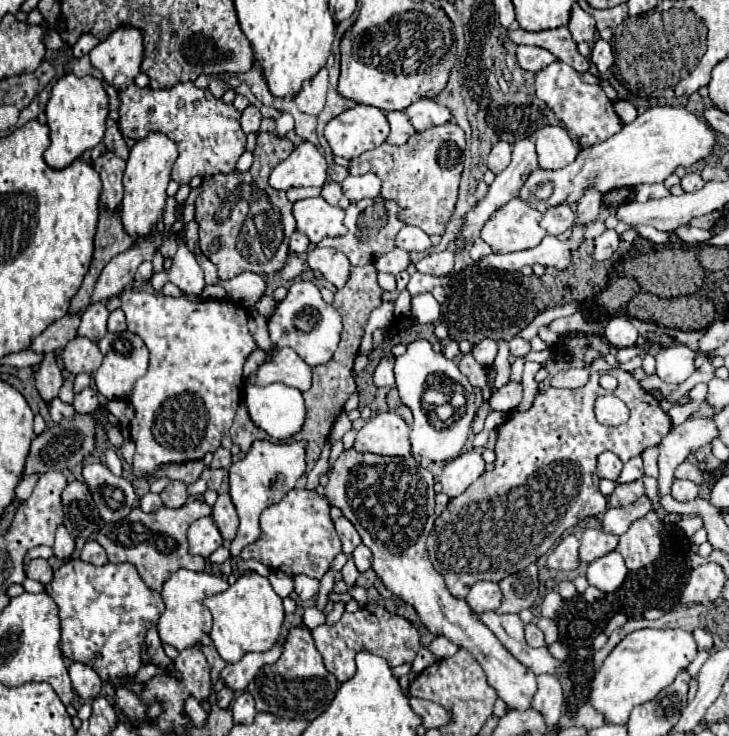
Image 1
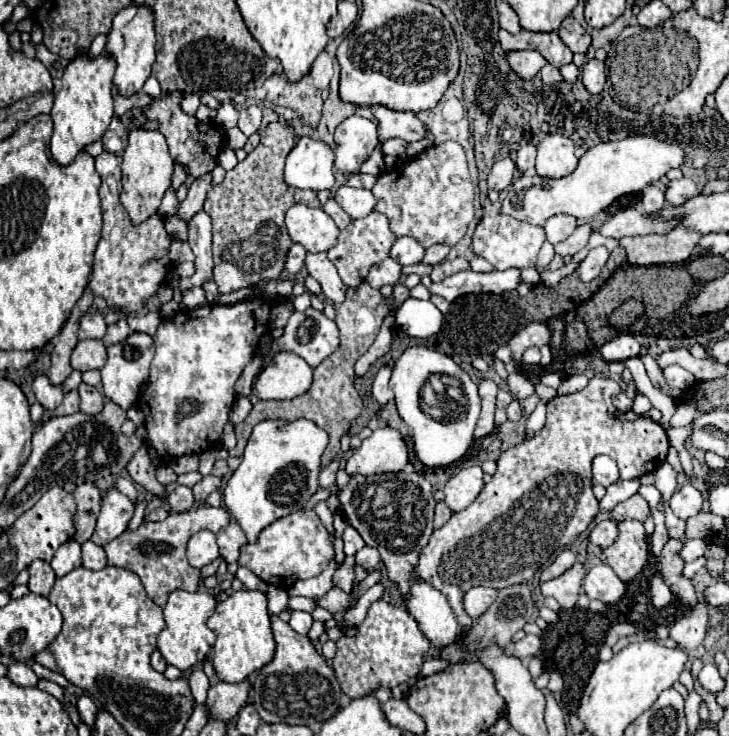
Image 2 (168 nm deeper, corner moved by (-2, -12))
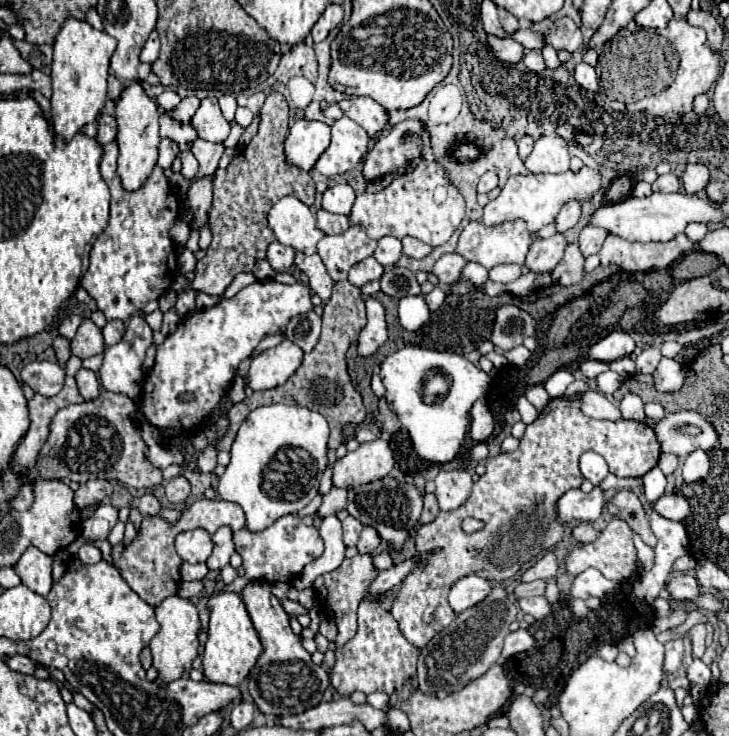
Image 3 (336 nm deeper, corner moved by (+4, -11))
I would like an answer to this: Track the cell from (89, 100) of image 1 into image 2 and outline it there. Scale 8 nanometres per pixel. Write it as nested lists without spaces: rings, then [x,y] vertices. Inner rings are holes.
[[[106,52],[100,56],[90,58],[88,54],[76,54],[62,74],[62,88],[56,94],[52,106],[52,120],[54,120],[54,134],[50,142],[52,158],[66,166],[74,162],[76,154],[84,150],[86,144],[96,142],[104,136],[112,116],[114,116],[114,102],[112,102],[112,76],[114,76],[116,60],[110,58]]]

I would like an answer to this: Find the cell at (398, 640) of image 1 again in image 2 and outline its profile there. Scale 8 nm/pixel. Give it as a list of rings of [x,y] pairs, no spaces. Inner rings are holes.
[[[376,600],[366,614],[366,620],[360,624],[356,636],[342,636],[336,642],[336,656],[332,668],[340,682],[340,688],[350,698],[360,698],[376,692],[378,688],[394,688],[400,682],[408,682],[412,676],[418,676],[426,654],[430,650],[430,640],[420,632],[416,620],[404,608],[384,604]]]

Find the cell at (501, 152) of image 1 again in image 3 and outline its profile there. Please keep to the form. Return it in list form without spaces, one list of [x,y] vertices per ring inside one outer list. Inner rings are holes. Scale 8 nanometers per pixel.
[[[488,171],[482,175],[480,183],[478,183],[478,193],[488,193],[494,187],[498,187],[498,175],[494,171]]]

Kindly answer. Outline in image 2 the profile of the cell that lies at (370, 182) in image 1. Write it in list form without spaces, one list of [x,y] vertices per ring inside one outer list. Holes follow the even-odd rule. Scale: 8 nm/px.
[[[340,186],[334,194],[334,200],[350,214],[350,218],[364,218],[376,206],[374,194],[370,190],[364,190],[364,188]]]

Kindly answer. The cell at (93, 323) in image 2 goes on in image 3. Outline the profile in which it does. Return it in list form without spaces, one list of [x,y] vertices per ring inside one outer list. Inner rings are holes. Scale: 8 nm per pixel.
[[[70,315],[70,317],[66,317],[66,319],[62,321],[62,325],[60,325],[60,335],[64,335],[66,339],[72,339],[72,337],[76,335],[76,329],[80,327],[80,323],[82,323],[82,317],[80,317],[80,315]]]

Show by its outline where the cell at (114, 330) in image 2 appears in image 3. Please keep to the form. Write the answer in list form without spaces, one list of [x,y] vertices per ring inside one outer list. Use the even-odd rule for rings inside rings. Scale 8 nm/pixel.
[[[108,321],[106,323],[106,327],[102,329],[102,335],[104,335],[104,343],[106,345],[114,345],[114,343],[118,343],[120,339],[122,339],[122,335],[124,335],[124,329],[126,329],[126,325],[124,325],[124,321]]]

